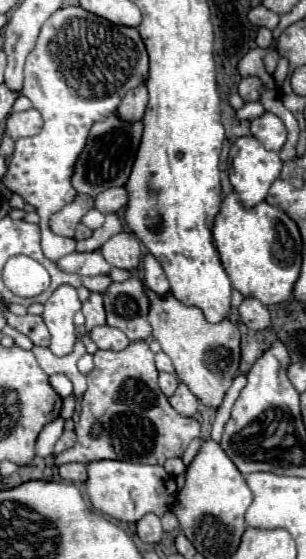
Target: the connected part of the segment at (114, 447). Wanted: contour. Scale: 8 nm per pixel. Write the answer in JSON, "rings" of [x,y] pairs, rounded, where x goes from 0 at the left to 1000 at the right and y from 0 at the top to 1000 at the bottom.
{"rings":[[[438,610],[405,628],[333,628],[307,631],[307,660],[288,667],[288,696],[268,710],[261,753],[242,764],[248,792],[235,803],[183,814],[183,832],[209,828],[301,828],[327,821],[386,821],[477,832],[536,832],[542,821],[588,818],[614,792],[641,785],[660,767],[634,746],[601,746],[562,732],[549,710],[516,692],[516,664],[503,657],[503,631],[477,610]]]}

